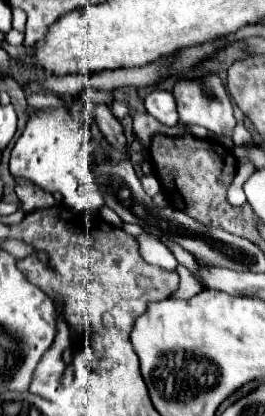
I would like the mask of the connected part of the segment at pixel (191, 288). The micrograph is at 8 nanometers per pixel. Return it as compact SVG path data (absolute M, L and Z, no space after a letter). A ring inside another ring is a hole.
M178 267L176 269L176 273L180 275L180 287L178 287L178 291L174 293L174 297L178 297L178 299L190 299L190 297L194 297L194 295L198 295L204 287L202 287L202 283L186 269L186 267Z

